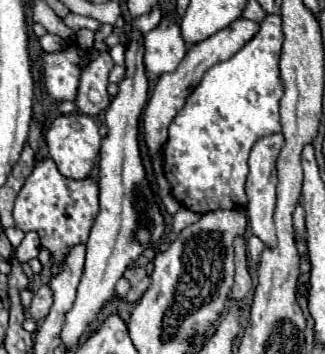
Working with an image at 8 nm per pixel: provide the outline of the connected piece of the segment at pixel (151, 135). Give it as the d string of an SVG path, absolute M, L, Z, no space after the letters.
M236 19L232 25L228 25L228 29L222 29L220 33L212 35L208 41L202 41L200 45L190 47L186 57L178 65L178 69L174 73L166 73L164 77L158 79L158 83L152 91L152 97L148 99L146 111L144 111L144 131L146 131L146 145L150 149L150 155L156 155L162 149L162 143L166 143L168 127L170 127L172 119L176 117L176 113L184 107L184 101L190 93L190 87L198 85L198 81L202 79L206 69L236 55L258 33L258 29L260 29L260 23L252 23L248 19Z

